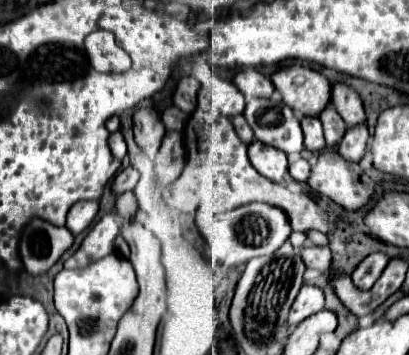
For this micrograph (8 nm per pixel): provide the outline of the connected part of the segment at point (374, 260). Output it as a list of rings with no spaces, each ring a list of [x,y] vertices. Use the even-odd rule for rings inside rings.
[[[372,253],[368,255],[356,269],[354,273],[350,275],[352,277],[352,283],[362,289],[362,291],[368,291],[372,289],[372,285],[378,281],[378,277],[382,275],[382,271],[386,269],[390,257],[386,253]]]

